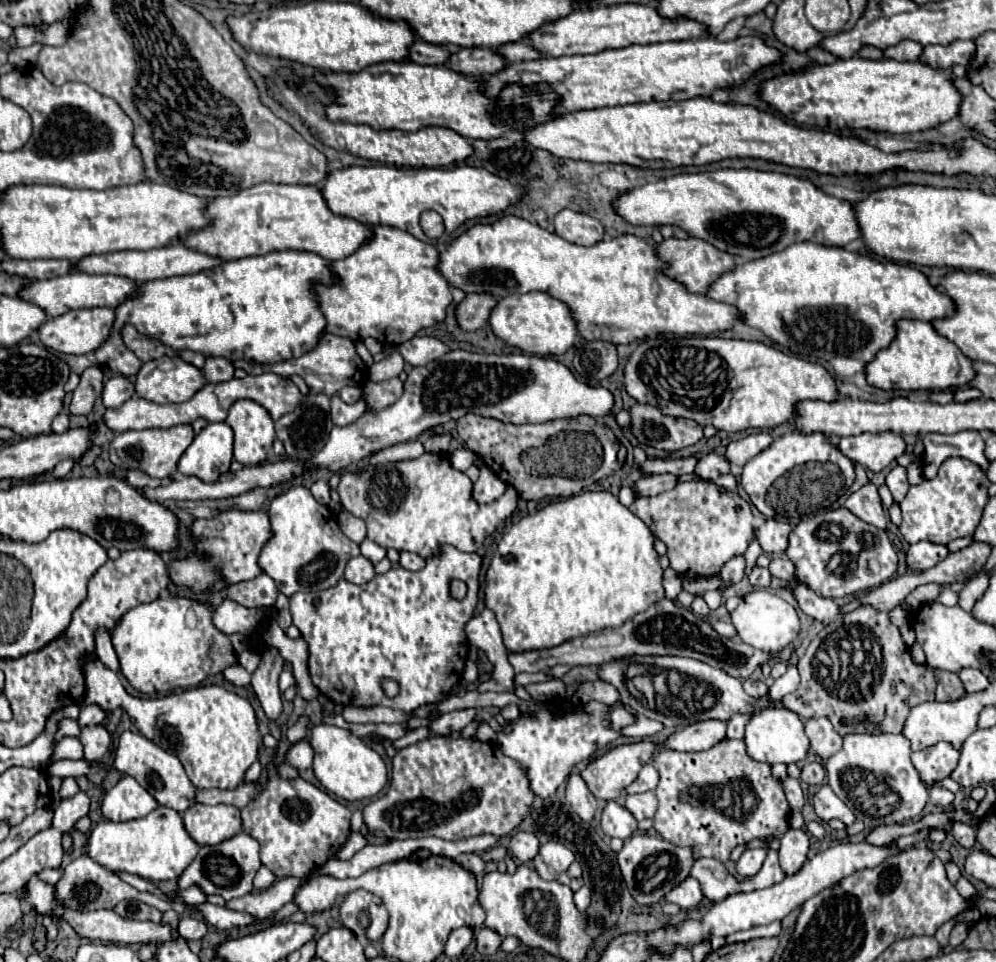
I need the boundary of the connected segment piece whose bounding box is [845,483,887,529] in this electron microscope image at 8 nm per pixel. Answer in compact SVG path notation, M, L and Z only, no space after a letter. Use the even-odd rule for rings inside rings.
M867 483L861 489L857 489L855 493L851 493L849 499L845 501L845 507L869 525L875 525L879 529L885 529L885 525L887 525L877 487L873 483Z

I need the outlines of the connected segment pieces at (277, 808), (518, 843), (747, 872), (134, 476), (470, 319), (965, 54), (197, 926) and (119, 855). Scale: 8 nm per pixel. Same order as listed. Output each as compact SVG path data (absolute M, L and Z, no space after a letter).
M279 775L269 777L263 793L241 809L241 819L243 831L261 845L261 863L279 879L303 877L307 871L325 865L351 833L351 811L345 805L305 779L281 779Z
M517 831L517 833L511 835L511 841L509 841L507 849L513 853L513 857L519 863L529 863L529 861L533 861L533 857L539 851L539 841L537 841L537 837L533 833Z
M745 849L745 853L739 857L739 861L735 863L737 867L737 873L741 877L751 877L755 875L761 865L763 865L763 859L765 859L765 849Z
M137 469L125 471L125 477L127 477L127 481L129 481L133 487L159 487L159 485L167 485L167 483L171 481L171 479L161 479L161 481L157 481L157 479L149 477L147 473L141 473L141 471L137 471Z
M465 295L465 299L455 309L457 325L463 331L477 331L477 325L487 325L489 313L495 307L495 299L489 295Z
M953 41L951 45L925 45L919 61L933 69L951 69L953 65L967 65L973 55L973 41Z
M181 917L179 921L179 935L183 939L201 939L207 933L207 923L201 917Z
M157 807L147 817L113 823L105 821L93 827L91 839L87 843L87 853L93 861L107 867L109 871L127 871L149 881L167 881L177 879L185 867L197 855L199 845L185 831L183 817L169 807Z

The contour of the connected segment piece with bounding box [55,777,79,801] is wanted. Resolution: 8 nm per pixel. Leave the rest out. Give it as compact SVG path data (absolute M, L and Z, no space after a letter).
M65 777L65 779L63 779L63 785L61 785L61 791L59 791L59 795L57 795L55 801L63 799L63 797L71 797L71 795L75 795L77 791L79 791L77 781L75 781L73 777Z

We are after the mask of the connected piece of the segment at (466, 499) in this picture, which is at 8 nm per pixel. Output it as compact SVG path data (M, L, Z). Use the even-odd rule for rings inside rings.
M423 453L419 459L413 461L389 463L385 465L385 471L383 465L365 465L355 471L345 471L341 475L337 493L341 497L341 505L349 513L365 521L367 539L379 543L385 549L395 547L397 551L413 551L427 559L431 555L437 555L441 545L453 545L459 551L477 551L481 543L497 529L497 525L505 521L517 507L517 493L513 487L507 487L505 495L493 501L491 505L479 505L477 501L473 501L471 487L471 479L463 471L457 471L447 455Z

